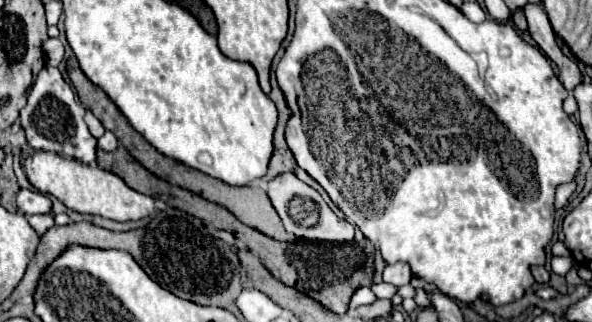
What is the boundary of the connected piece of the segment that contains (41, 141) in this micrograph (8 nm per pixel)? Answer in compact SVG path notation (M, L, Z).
M43 67L43 71L37 75L27 105L21 109L21 127L25 129L27 143L33 149L41 151L53 151L53 153L63 153L67 157L79 159L81 163L91 163L95 161L95 149L97 149L97 139L89 133L85 121L85 107L73 93L73 89L65 83L57 67Z

